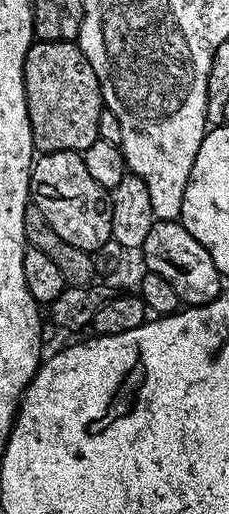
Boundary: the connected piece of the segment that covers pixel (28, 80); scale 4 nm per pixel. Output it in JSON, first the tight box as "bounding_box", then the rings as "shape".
{"bounding_box":[25,41,103,154],"shape":[[[34,41],[25,57],[25,99],[27,100],[27,116],[31,120],[33,145],[38,151],[47,154],[60,150],[83,152],[87,148],[91,148],[91,144],[97,141],[99,116],[103,109],[101,85],[87,56],[83,56],[80,45],[76,41]]]}

